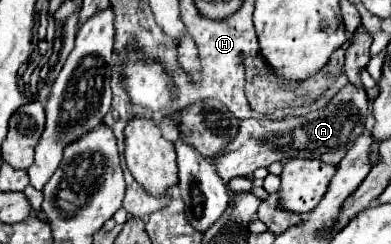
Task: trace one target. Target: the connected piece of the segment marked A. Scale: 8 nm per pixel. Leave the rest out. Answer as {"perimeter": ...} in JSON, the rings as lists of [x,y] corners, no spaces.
{"perimeter":[[[346,83],[326,105],[304,117],[284,117],[280,121],[272,119],[244,119],[240,121],[240,131],[234,143],[226,149],[220,159],[214,159],[218,175],[228,183],[232,177],[250,177],[254,169],[268,167],[274,161],[284,161],[292,157],[316,157],[326,163],[338,165],[346,151],[354,145],[366,129],[366,117],[370,113],[370,97],[364,89]]]}

